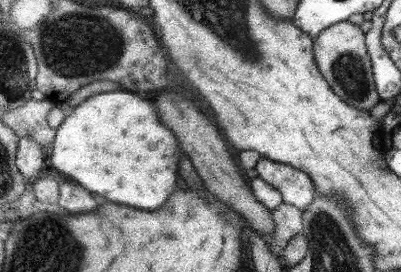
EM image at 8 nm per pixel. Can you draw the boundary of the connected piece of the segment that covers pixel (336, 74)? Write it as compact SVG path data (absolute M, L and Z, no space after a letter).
M339 22L314 38L314 57L319 71L333 90L351 107L370 111L381 101L374 82L372 61L366 47L366 33L351 22Z

